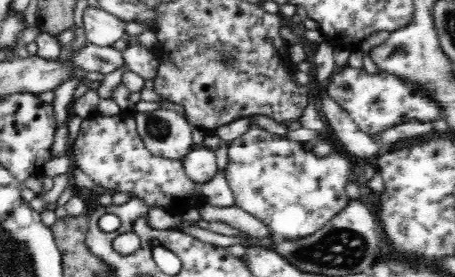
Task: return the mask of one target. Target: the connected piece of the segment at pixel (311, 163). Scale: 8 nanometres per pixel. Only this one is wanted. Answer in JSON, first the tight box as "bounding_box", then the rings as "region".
{"bounding_box":[224,127,355,240],"region":[[[250,127],[242,136],[229,143],[227,158],[224,175],[235,198],[235,206],[265,223],[271,236],[277,240],[299,240],[311,236],[351,202],[345,187],[349,182],[349,174],[355,169],[350,158],[345,155],[333,152],[319,158],[303,151],[302,142],[292,142],[281,135]]]}

